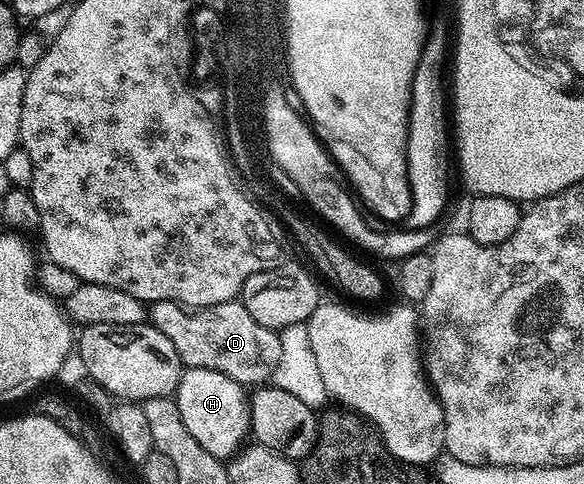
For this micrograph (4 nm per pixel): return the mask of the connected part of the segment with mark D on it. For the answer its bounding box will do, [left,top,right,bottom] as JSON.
[148,301,280,385]

